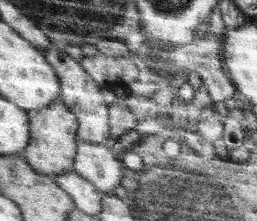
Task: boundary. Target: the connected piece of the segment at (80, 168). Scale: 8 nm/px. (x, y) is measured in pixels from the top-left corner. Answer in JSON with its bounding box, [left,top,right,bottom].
[72,141,123,194]

